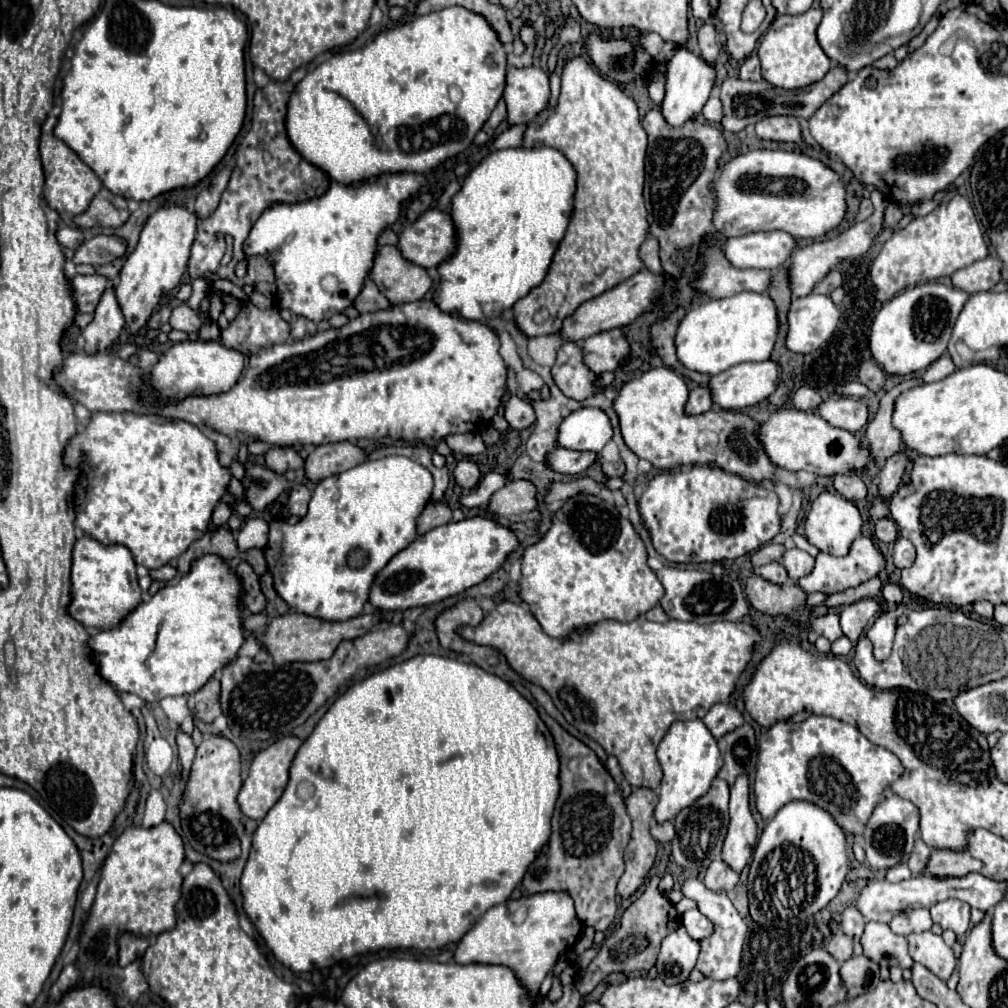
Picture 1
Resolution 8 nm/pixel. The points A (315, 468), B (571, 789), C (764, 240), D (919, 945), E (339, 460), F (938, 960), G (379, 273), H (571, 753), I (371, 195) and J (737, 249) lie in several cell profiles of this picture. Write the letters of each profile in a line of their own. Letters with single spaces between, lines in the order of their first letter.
A E
B H
C J
D F
G
I

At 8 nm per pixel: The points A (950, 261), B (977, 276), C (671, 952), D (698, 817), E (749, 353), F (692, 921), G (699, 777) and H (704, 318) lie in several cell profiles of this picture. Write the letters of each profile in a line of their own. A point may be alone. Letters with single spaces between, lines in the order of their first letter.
A
B
C
D
E H
F
G

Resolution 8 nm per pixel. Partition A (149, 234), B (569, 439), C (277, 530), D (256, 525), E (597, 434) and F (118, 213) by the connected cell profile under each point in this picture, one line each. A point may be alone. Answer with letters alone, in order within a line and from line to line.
A
B E
C
D
F

